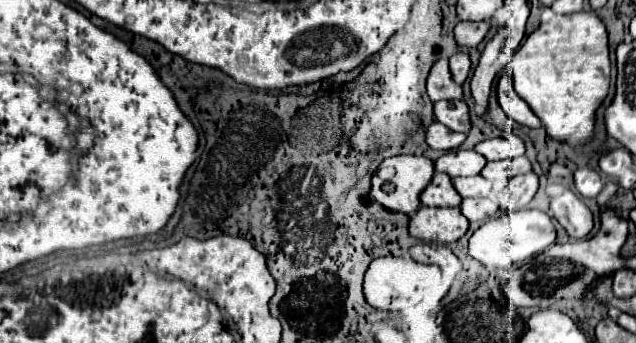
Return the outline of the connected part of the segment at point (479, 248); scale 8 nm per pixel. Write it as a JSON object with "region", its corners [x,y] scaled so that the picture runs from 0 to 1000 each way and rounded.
{"region":[[[818,609],[808,621],[792,621],[786,633],[770,638],[755,668],[745,673],[739,691],[736,732],[745,755],[752,755],[758,773],[777,784],[777,778],[802,778],[814,773],[846,738],[852,738],[862,714],[868,714],[874,697],[874,662],[868,638],[843,609]]]}

